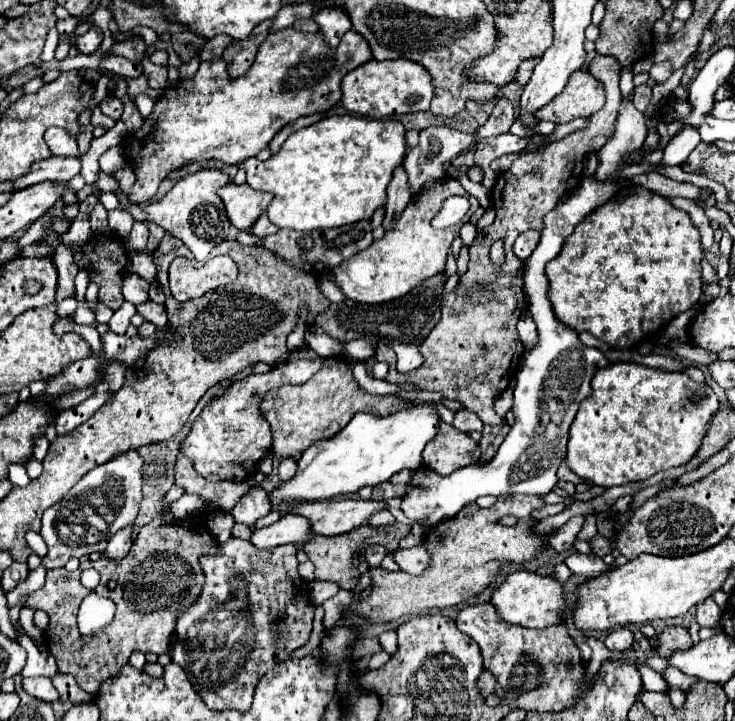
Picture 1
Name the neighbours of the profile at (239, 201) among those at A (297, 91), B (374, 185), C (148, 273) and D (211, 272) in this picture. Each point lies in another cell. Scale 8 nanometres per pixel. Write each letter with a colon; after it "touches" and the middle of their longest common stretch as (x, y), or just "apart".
A: apart
B: touches (262, 191)
C: apart
D: apart

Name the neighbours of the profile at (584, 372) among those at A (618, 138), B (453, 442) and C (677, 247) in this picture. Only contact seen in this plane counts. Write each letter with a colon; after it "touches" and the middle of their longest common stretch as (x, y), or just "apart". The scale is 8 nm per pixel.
A: touches (607, 178)
B: touches (450, 473)
C: touches (557, 255)

